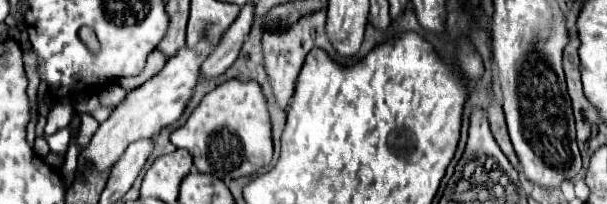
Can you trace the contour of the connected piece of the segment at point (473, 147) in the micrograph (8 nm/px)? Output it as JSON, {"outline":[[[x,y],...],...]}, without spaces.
{"outline":[[[476,107],[470,115],[470,129],[468,129],[468,143],[464,149],[464,155],[496,155],[496,163],[500,165],[500,169],[508,175],[510,173],[510,161],[502,155],[496,139],[492,137],[490,131],[490,123],[486,113]]]}

